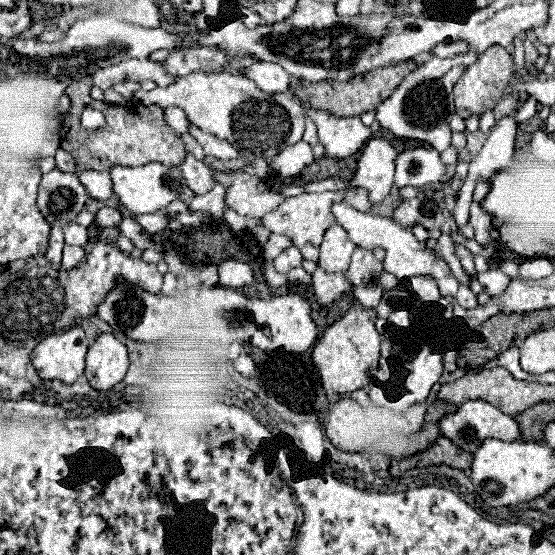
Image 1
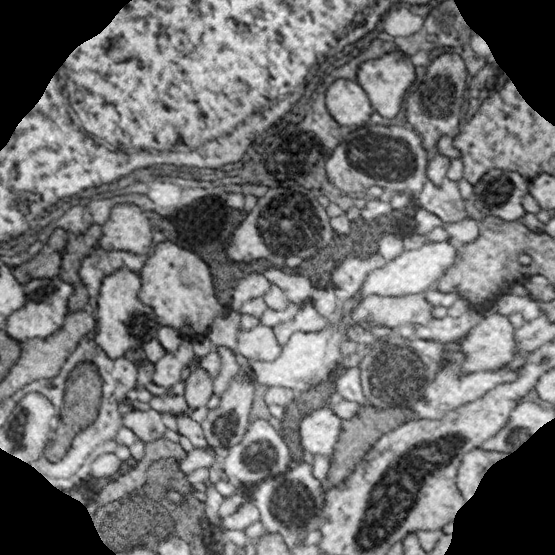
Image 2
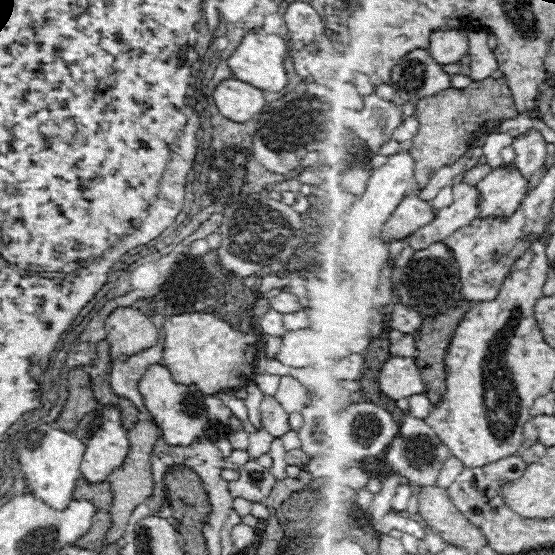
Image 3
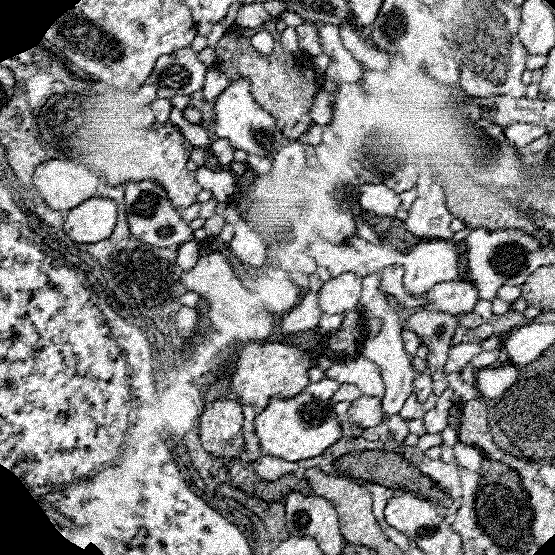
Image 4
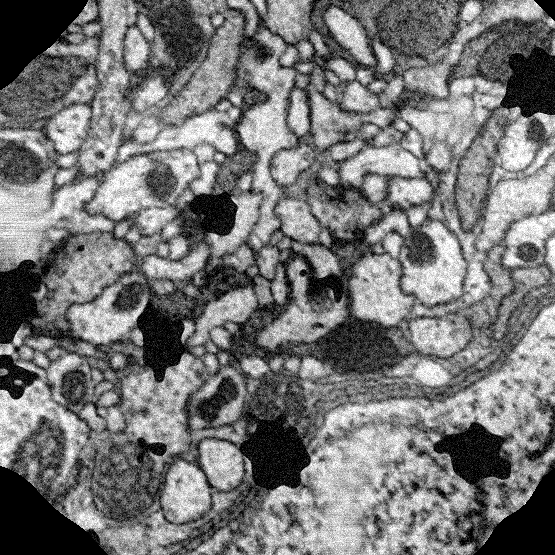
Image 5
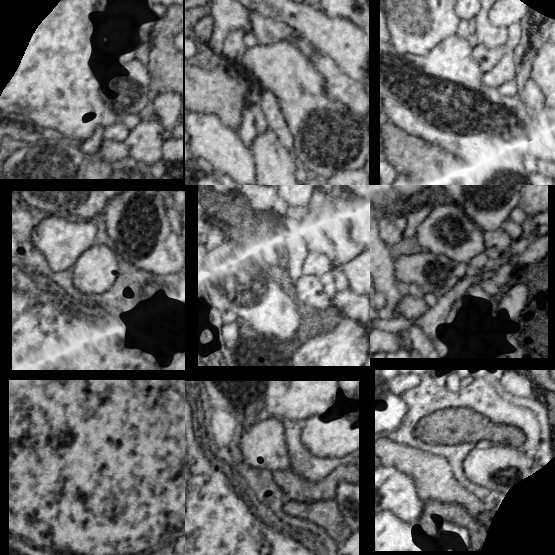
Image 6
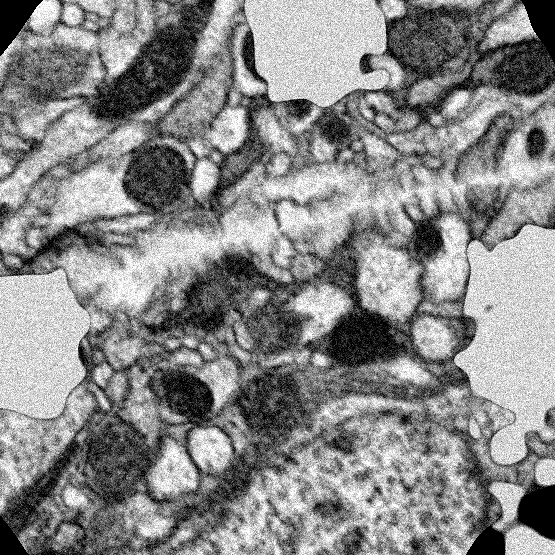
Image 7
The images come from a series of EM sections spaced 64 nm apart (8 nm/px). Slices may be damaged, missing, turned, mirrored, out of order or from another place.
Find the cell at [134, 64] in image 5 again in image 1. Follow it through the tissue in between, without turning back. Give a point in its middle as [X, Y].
[351, 4]

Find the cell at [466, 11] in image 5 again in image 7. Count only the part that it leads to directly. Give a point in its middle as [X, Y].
[506, 2]

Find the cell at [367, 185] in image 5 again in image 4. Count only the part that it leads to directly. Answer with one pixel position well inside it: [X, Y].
[365, 375]

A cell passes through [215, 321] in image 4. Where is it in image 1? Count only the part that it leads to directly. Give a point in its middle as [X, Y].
[282, 325]

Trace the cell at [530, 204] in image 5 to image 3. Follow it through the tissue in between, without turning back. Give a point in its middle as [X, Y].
[131, 482]

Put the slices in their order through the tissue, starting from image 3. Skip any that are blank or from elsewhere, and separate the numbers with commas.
3, 2, 6, 7, 1, 4, 5

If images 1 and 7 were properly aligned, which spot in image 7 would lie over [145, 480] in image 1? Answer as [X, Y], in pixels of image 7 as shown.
[319, 515]

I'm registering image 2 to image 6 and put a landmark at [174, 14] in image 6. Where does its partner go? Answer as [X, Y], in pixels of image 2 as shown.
[553, 259]

